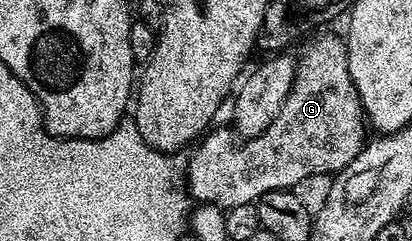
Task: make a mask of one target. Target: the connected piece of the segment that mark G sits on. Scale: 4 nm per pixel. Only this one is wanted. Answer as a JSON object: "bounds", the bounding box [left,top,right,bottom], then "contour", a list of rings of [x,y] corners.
{"bounds":[186,31,366,211],"contour":[[[320,31],[312,35],[317,37],[310,38],[308,46],[301,51],[296,61],[296,78],[290,87],[290,93],[286,95],[286,103],[282,103],[282,111],[274,115],[274,123],[270,123],[270,127],[266,127],[262,135],[241,140],[239,142],[241,145],[236,149],[238,137],[231,128],[228,128],[229,130],[213,128],[191,150],[193,153],[188,165],[186,161],[186,181],[188,177],[187,192],[190,197],[192,192],[193,202],[216,205],[225,211],[239,205],[250,205],[259,201],[262,195],[270,191],[295,190],[296,184],[306,180],[307,177],[316,177],[319,173],[338,174],[364,150],[366,118],[364,109],[360,105],[358,91],[350,79],[348,47],[345,38],[324,32],[328,31]]]}

